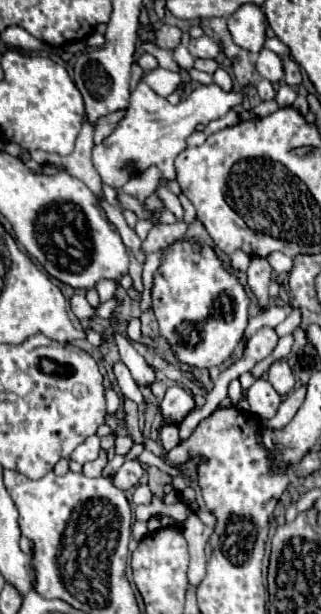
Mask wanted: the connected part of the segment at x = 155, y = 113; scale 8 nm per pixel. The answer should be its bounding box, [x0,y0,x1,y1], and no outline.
[92,81,242,189]

